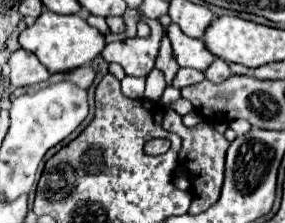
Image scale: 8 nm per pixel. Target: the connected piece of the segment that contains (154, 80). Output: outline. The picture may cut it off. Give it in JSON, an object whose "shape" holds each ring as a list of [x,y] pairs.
{"shape":[[[154,68],[154,70],[146,76],[146,94],[144,94],[144,98],[152,100],[152,102],[158,102],[160,96],[162,96],[162,92],[164,92],[164,88],[166,88],[164,74]]]}

